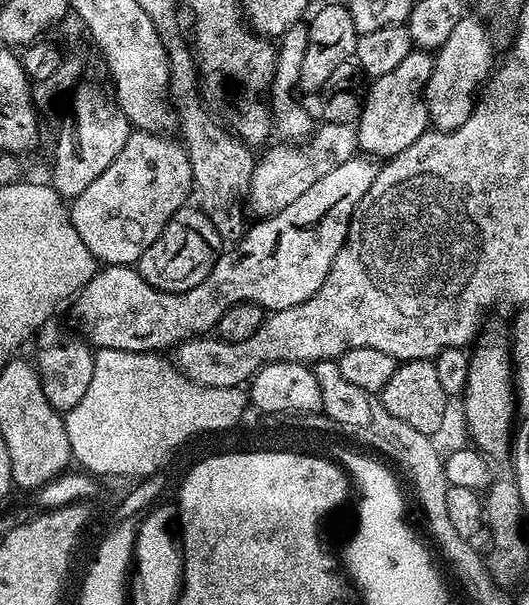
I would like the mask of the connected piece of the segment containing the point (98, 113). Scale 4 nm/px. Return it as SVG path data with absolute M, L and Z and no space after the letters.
M79 85L72 91L74 100L70 103L70 115L74 123L66 119L58 131L58 140L54 143L54 168L48 176L63 200L72 201L84 193L84 189L88 189L88 185L92 185L92 181L96 181L96 177L116 161L116 153L120 153L120 149L124 149L124 141L128 141L132 130L128 117L107 92L106 95L98 87L85 85Z

